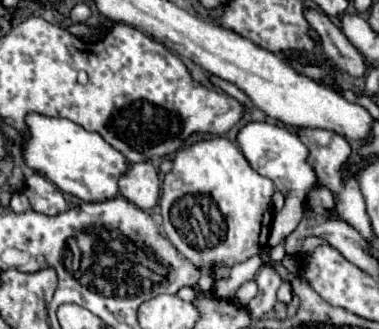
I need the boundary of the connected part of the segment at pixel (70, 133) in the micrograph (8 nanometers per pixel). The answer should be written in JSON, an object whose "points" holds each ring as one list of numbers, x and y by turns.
{"points":[[30,112,24,122,26,122,26,136,22,142,22,158,24,158,26,166,30,166,34,172,46,176,62,192,74,194,74,196,82,198,84,202,102,202,102,200,110,200,118,194,118,176,128,168,128,162,118,150,114,150,110,144,106,144,100,134,88,132,82,126,74,124,72,120,44,116,44,114,36,114,36,112]]}

